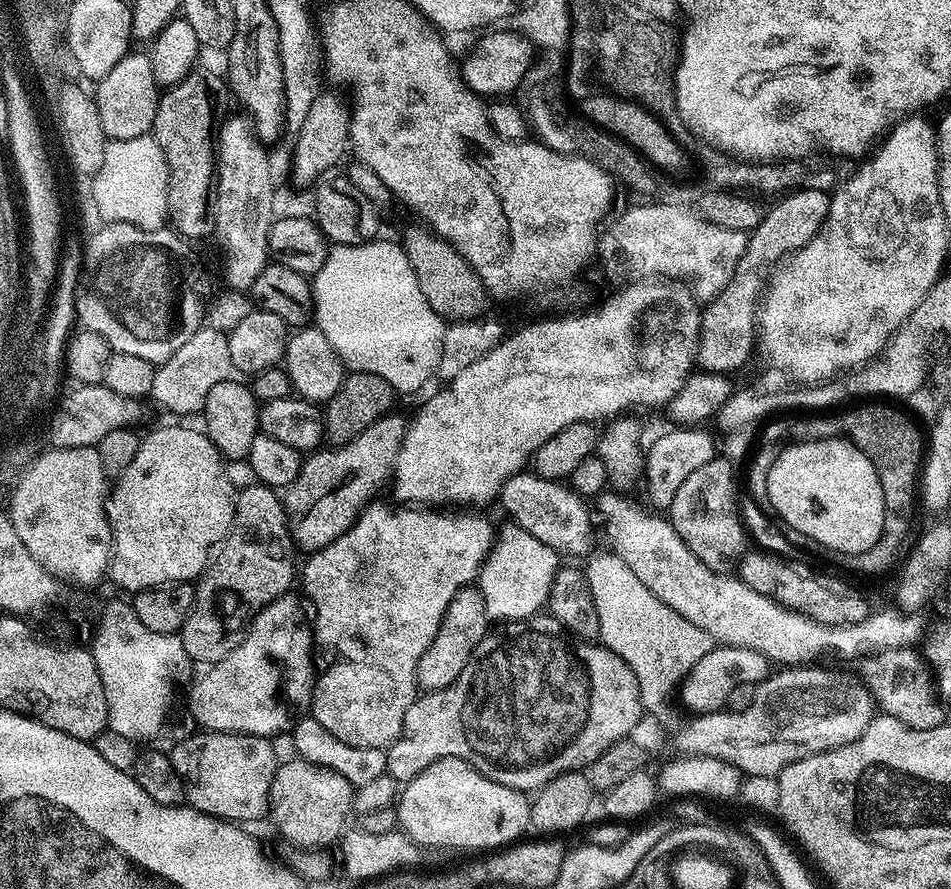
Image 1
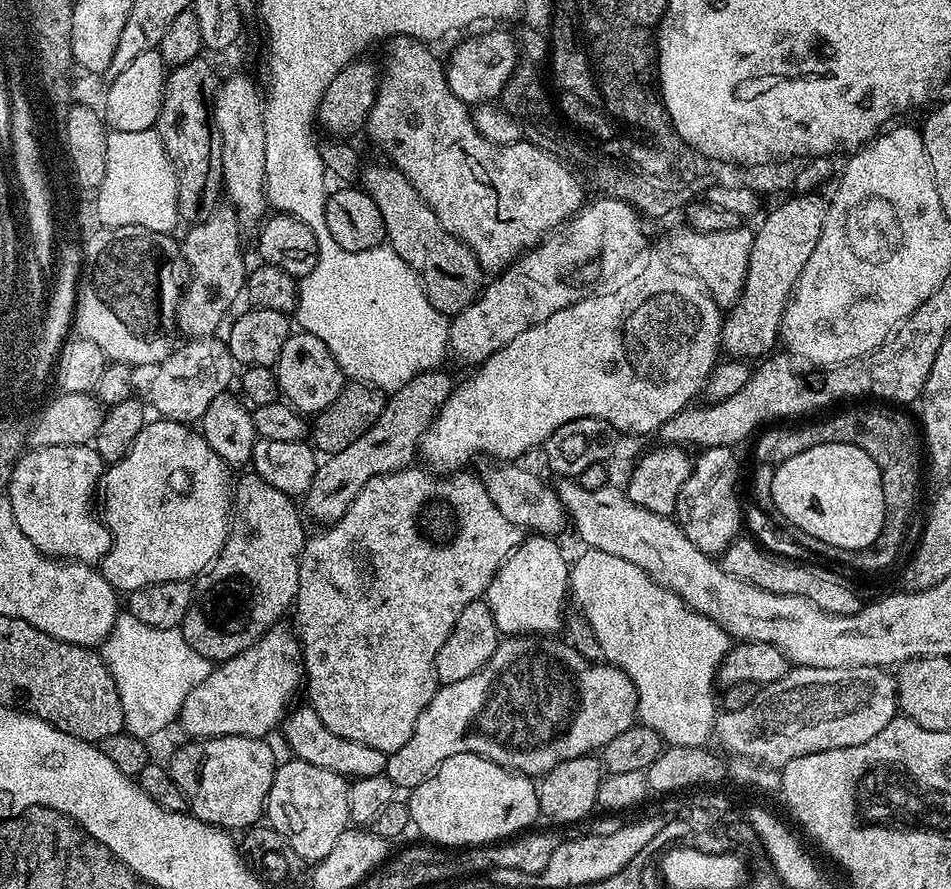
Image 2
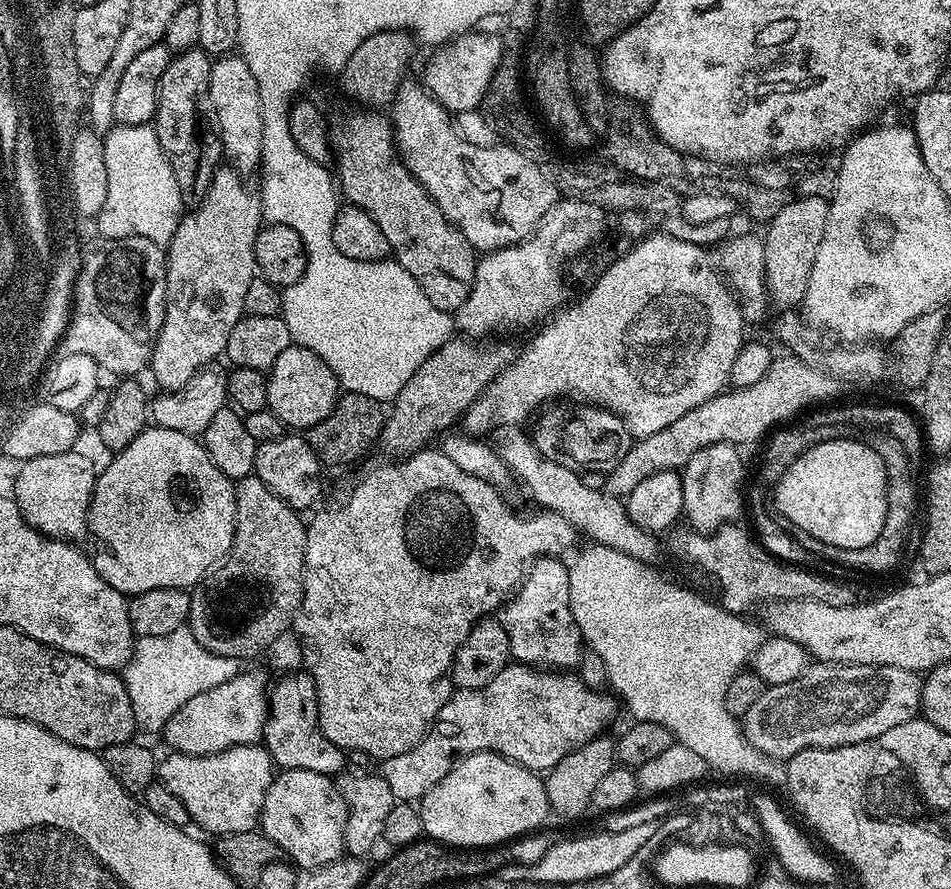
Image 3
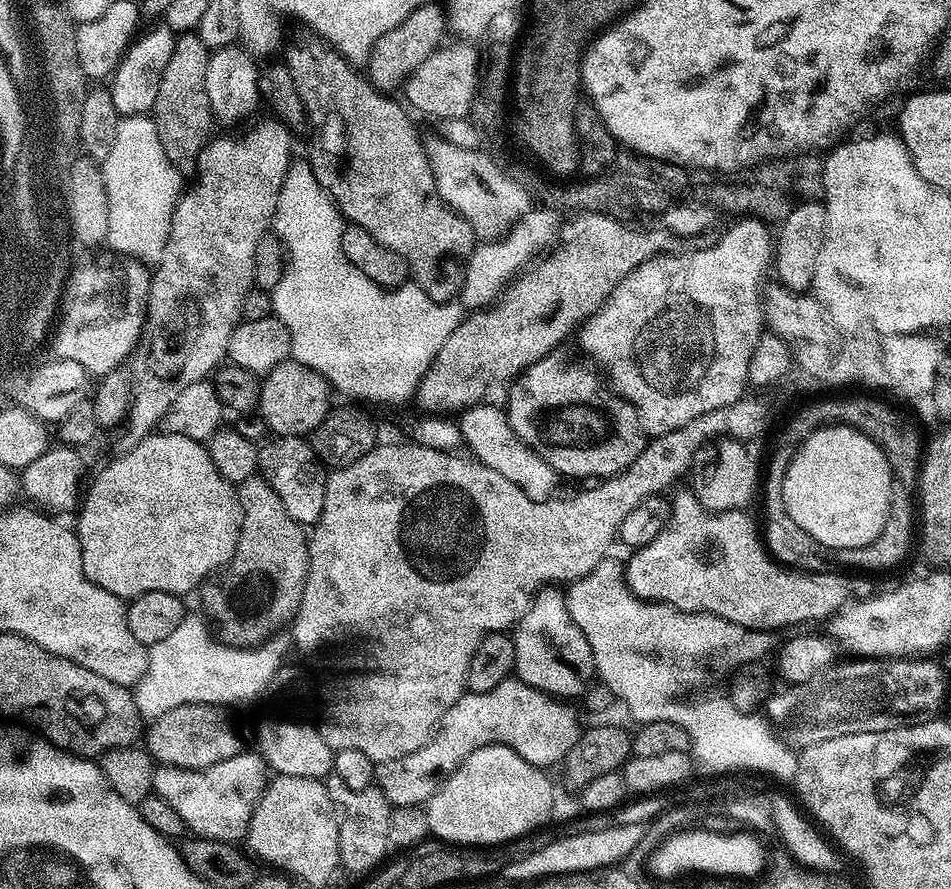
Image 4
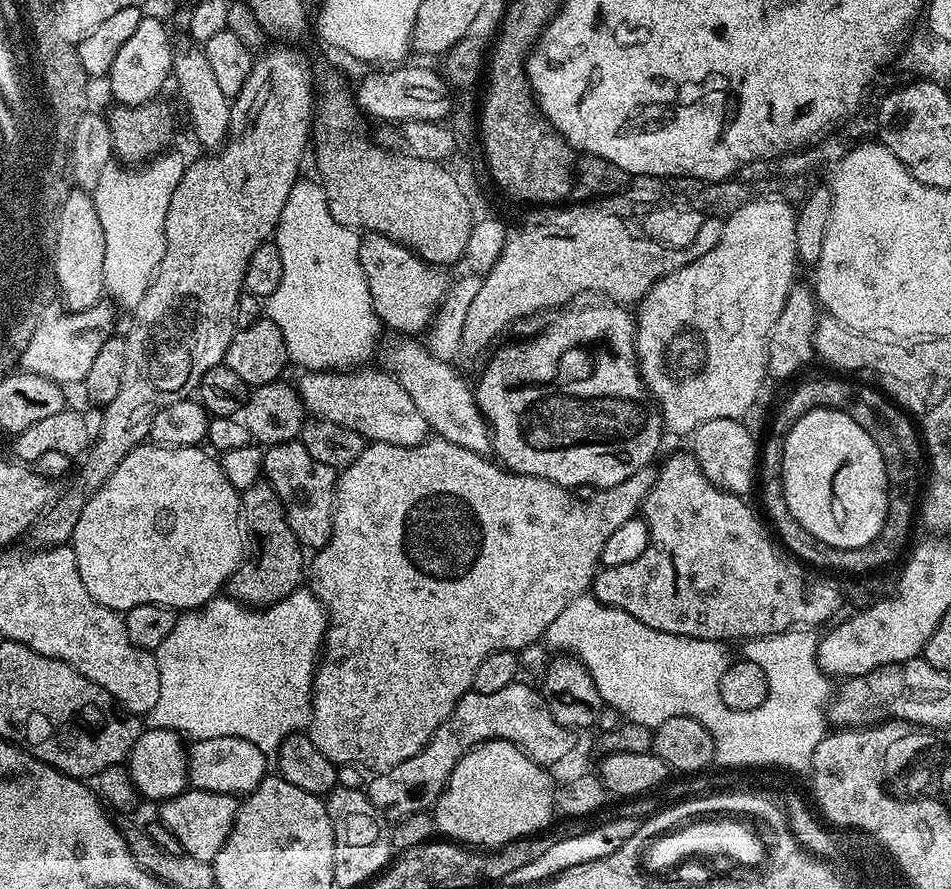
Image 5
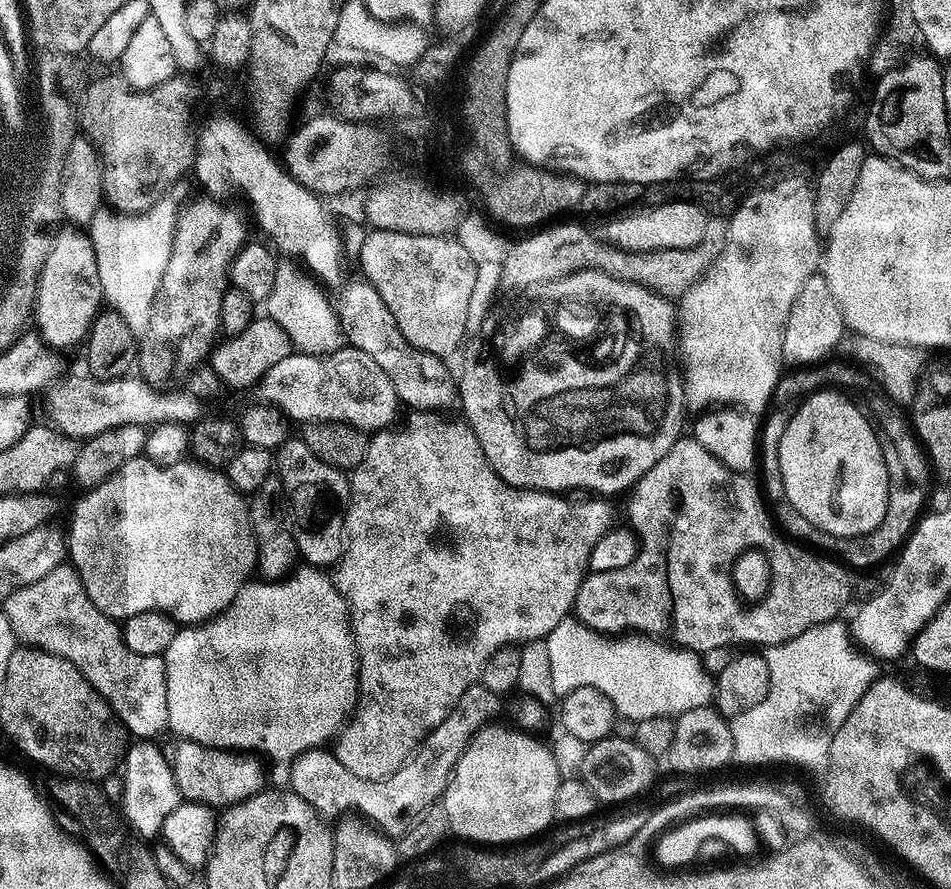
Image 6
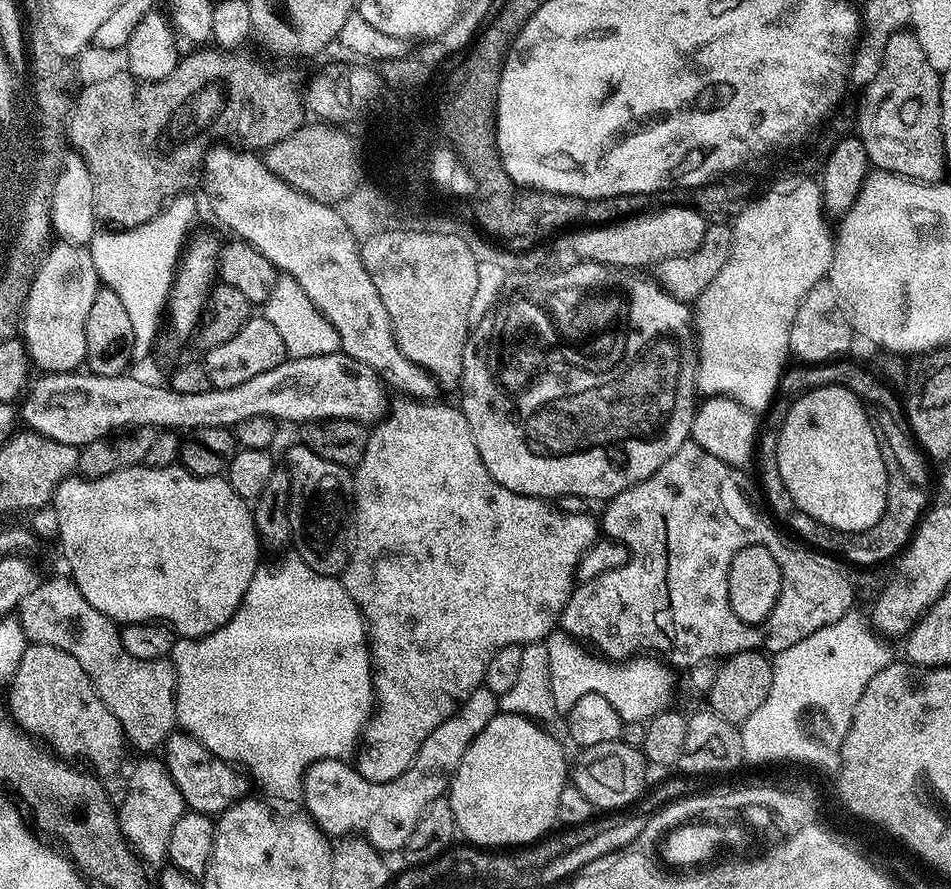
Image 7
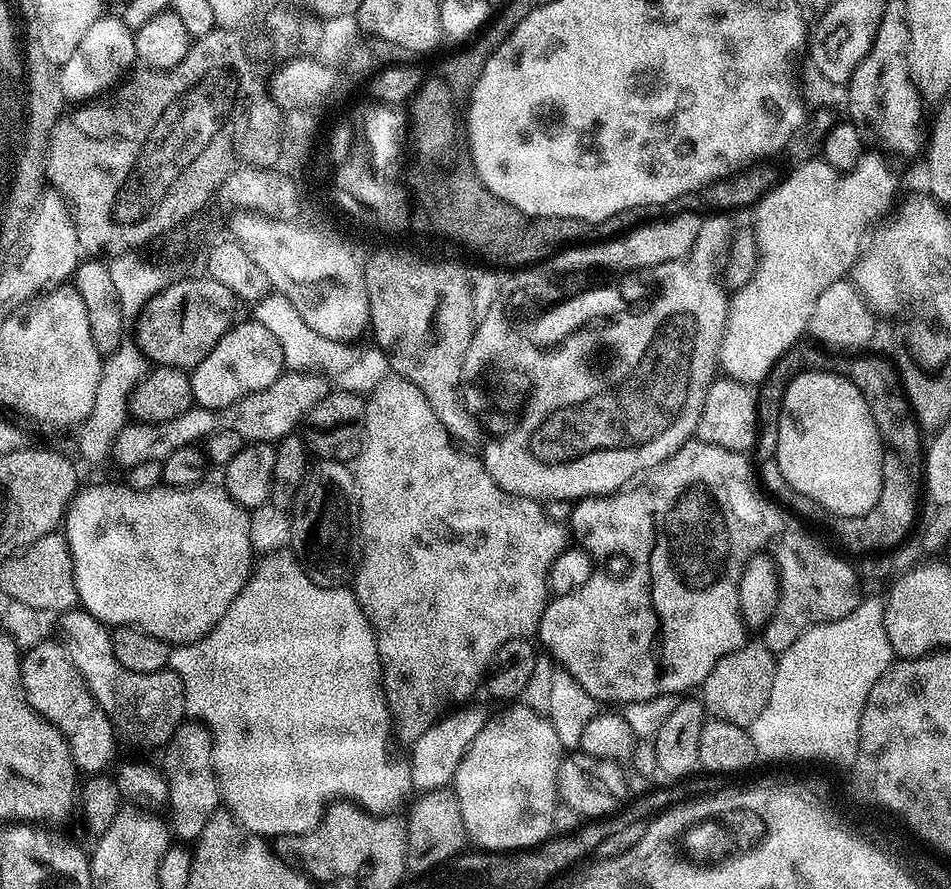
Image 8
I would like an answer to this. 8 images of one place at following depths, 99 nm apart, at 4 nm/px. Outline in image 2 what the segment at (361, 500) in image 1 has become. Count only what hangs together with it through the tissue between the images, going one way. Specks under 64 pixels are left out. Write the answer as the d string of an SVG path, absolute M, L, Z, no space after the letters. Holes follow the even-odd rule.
M433 370L423 372L415 376L406 386L402 386L387 397L382 414L362 438L354 438L346 450L338 450L340 455L340 492L334 496L328 496L322 504L318 514L320 517L315 523L324 526L324 518L328 518L330 510L330 526L346 514L348 507L354 502L354 498L370 482L370 478L380 476L383 472L398 472L401 468L409 467L412 459L417 459L418 449L424 439L424 432L432 425L432 419L436 417L438 409L444 405L446 399L446 387L444 388L443 371Z

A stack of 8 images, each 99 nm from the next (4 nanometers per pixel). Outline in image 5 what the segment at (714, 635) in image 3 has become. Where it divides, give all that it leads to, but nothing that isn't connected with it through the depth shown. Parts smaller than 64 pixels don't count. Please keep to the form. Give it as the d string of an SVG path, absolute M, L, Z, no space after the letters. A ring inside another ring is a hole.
M592 594L574 598L574 602L570 602L570 606L566 606L558 618L554 618L552 625L545 630L543 639L549 649L560 648L556 650L582 661L590 678L594 678L601 701L607 707L615 708L625 721L654 730L666 722L666 718L689 716L710 730L714 746L720 744L720 736L728 736L728 732L736 736L736 732L740 732L740 716L732 716L732 709L726 706L720 693L720 683L730 665L727 643L652 629L630 613L596 600Z

